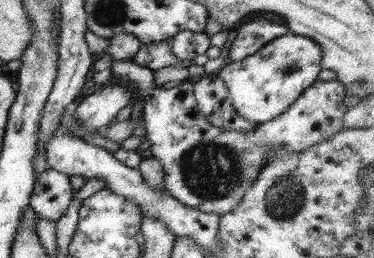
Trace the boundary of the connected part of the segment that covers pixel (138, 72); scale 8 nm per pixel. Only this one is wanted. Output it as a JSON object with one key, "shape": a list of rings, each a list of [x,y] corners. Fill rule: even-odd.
{"shape":[[[112,58],[111,76],[134,91],[138,100],[144,103],[142,119],[146,128],[145,136],[151,143],[149,149],[152,157],[158,159],[164,169],[166,191],[192,209],[204,213],[216,213],[219,216],[230,213],[238,207],[248,186],[256,180],[258,172],[262,171],[262,166],[270,160],[272,154],[276,154],[278,148],[284,148],[288,152],[298,152],[298,150],[308,149],[310,146],[330,138],[332,134],[344,129],[342,116],[348,110],[344,104],[347,94],[342,83],[337,80],[317,80],[300,94],[300,97],[284,113],[266,123],[256,124],[254,131],[248,131],[248,133],[234,130],[224,131],[222,128],[214,127],[199,112],[193,93],[194,84],[188,81],[171,86],[158,86],[154,82],[153,71],[143,65],[138,65],[134,59],[116,60]]]}

